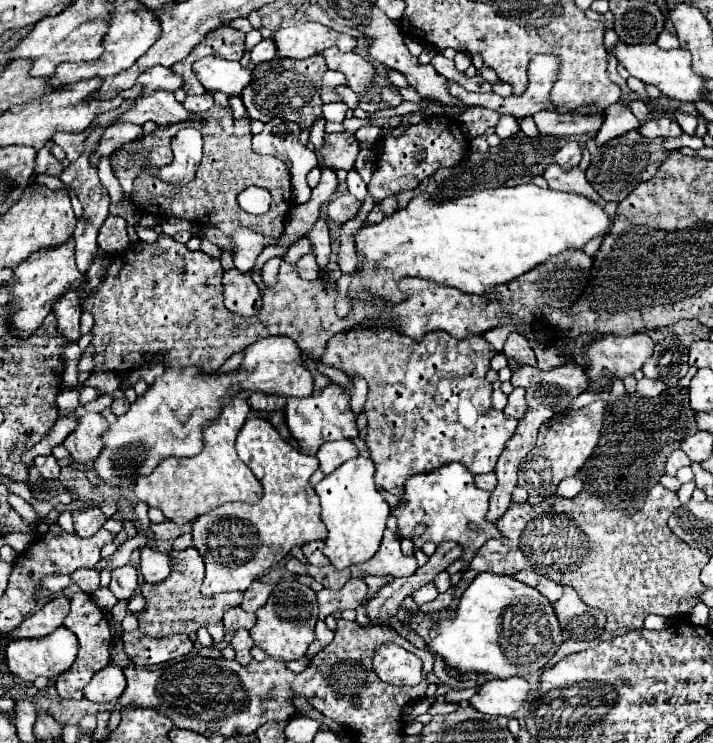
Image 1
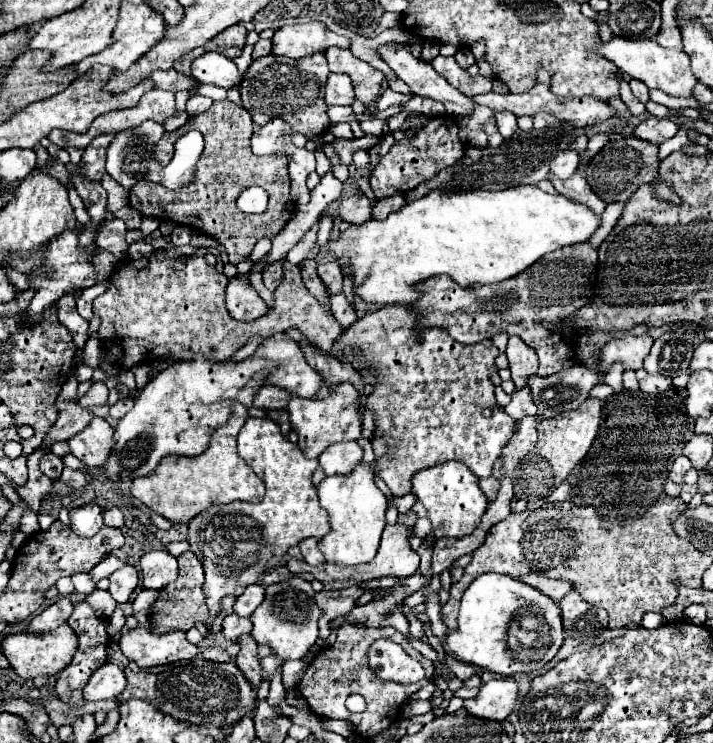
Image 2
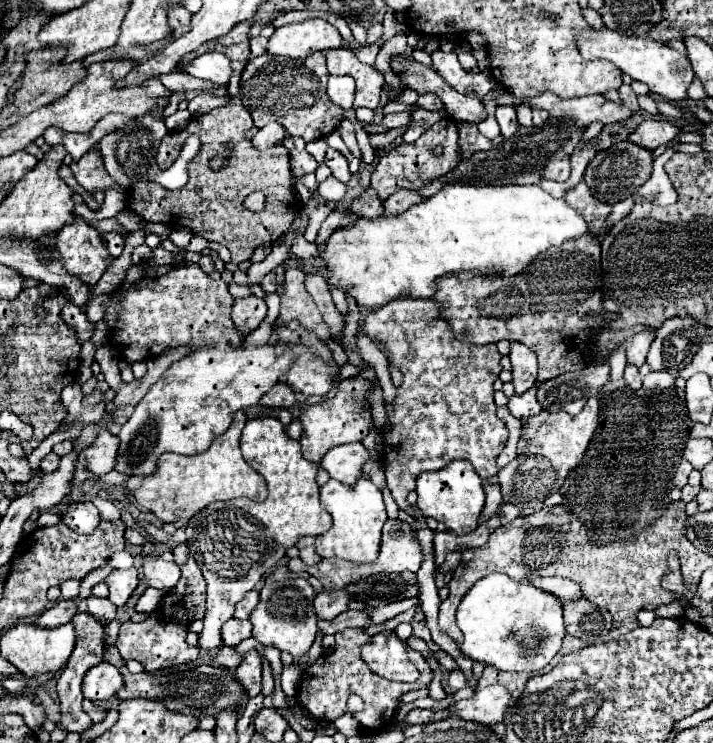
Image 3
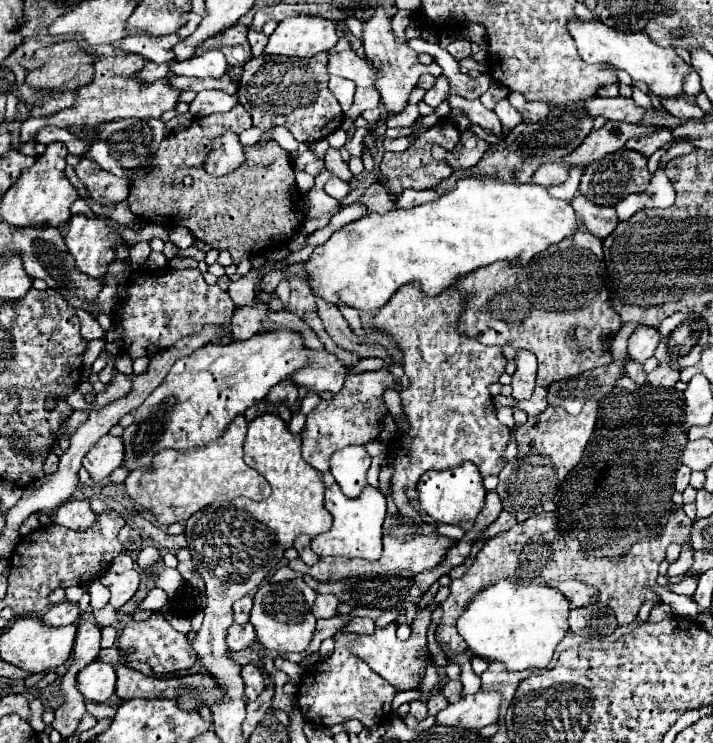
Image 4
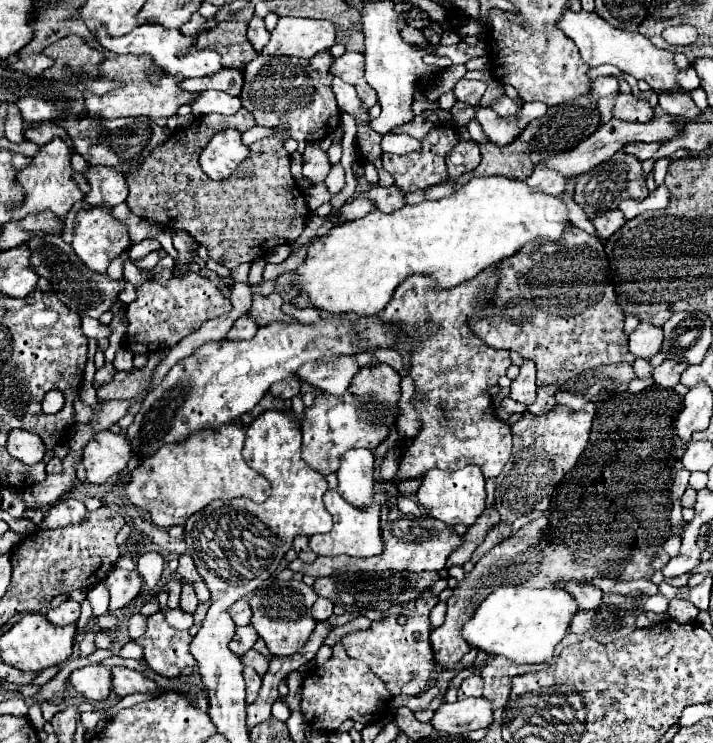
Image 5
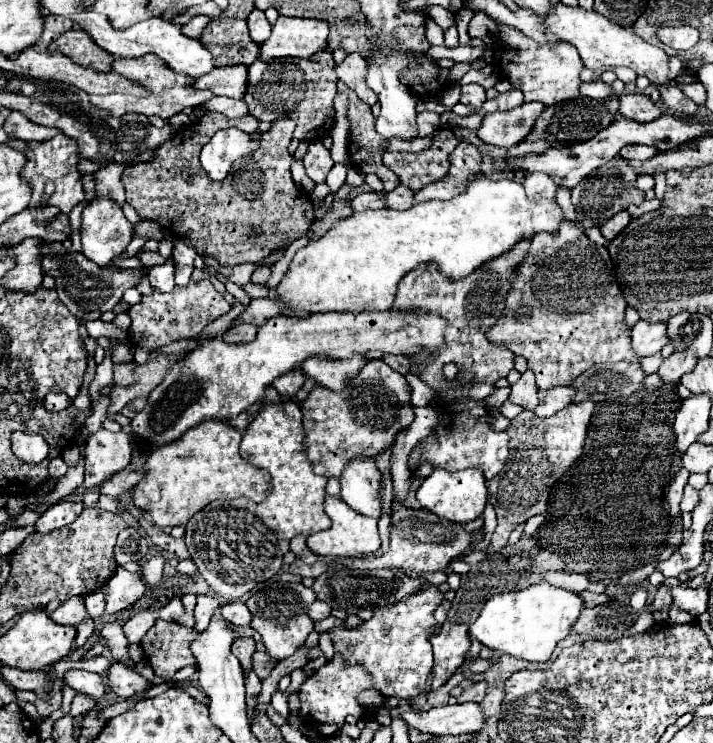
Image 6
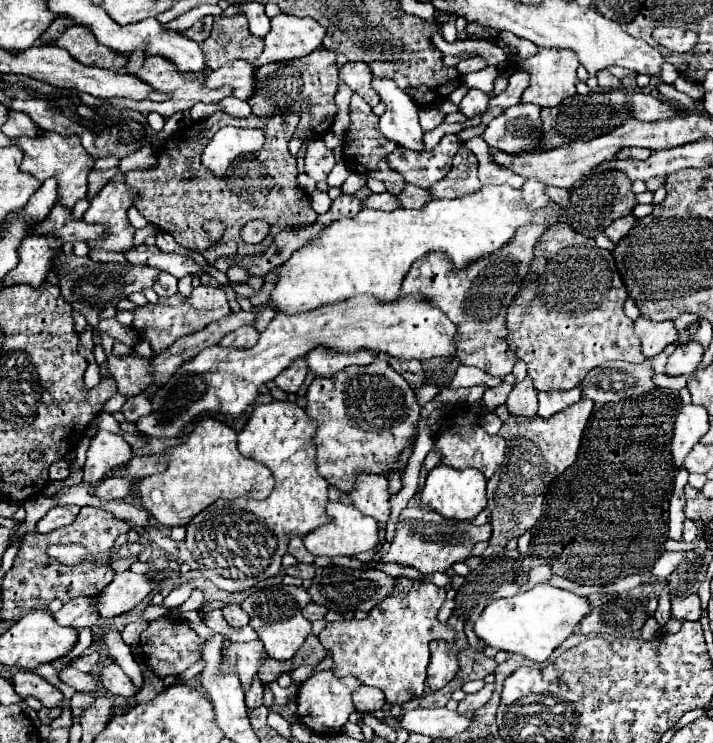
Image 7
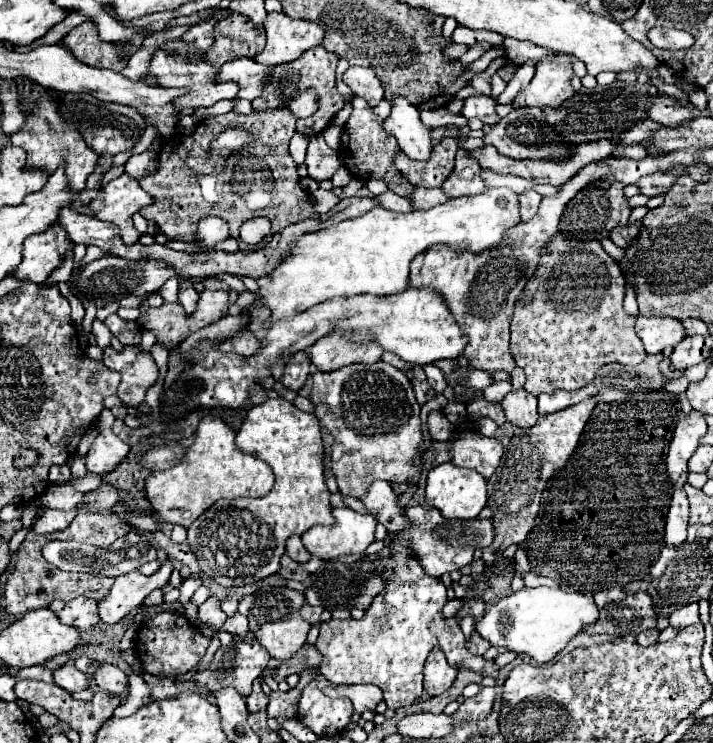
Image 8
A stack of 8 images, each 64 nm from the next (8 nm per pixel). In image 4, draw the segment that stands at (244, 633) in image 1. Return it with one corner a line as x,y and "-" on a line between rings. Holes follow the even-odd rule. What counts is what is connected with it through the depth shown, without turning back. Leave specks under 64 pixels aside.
246,664
242,668
242,678
244,678
244,684
246,684
246,698
256,700
260,696
260,692
264,690
262,672
254,664

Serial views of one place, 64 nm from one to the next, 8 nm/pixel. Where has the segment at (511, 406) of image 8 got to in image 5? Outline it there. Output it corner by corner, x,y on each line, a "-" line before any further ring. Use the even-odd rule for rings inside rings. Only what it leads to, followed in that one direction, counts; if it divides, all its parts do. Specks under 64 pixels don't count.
524,360
524,364
520,366
520,376
512,382
512,392
510,398
516,402
522,402
526,406
530,406
536,400
536,368
532,360

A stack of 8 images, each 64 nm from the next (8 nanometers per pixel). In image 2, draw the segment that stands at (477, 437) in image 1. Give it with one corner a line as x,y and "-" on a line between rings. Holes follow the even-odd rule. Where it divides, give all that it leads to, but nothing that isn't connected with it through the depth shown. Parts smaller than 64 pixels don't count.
404,304
384,306
382,310
356,320
332,348
332,356
346,348
356,348
360,356
376,370
378,386
372,396
368,396
368,408
374,416
376,430
372,438
372,448
376,454
376,466
382,480
388,484
392,496
404,496
412,490
412,476
424,468
444,464
448,460
464,462
478,478
492,476
492,466
502,454
502,448
512,438
512,418
506,412
496,412
492,374
498,372
496,356
500,354
492,340
478,342
472,346
458,344
442,328
426,328
418,336
416,314

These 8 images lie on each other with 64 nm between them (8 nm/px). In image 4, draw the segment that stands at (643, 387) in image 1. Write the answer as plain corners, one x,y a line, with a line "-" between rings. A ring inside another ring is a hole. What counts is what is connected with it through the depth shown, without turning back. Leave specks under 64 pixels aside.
658,366
648,374
648,384
652,386
662,386
662,388
672,388
680,380
680,370
672,366

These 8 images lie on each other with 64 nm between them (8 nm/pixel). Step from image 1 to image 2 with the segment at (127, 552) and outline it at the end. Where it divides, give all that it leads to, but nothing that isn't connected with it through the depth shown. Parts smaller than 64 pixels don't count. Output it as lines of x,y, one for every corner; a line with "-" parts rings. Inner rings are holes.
109,554
90,571
90,574
98,582
102,578
109,577
114,571
122,568
124,565
124,561

